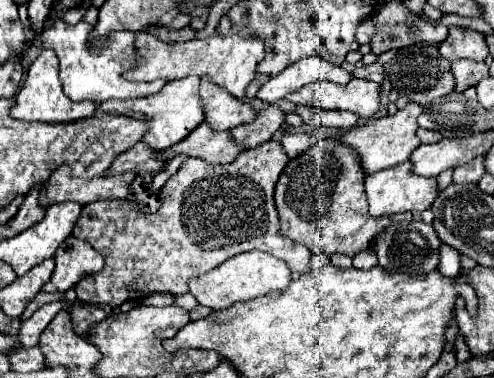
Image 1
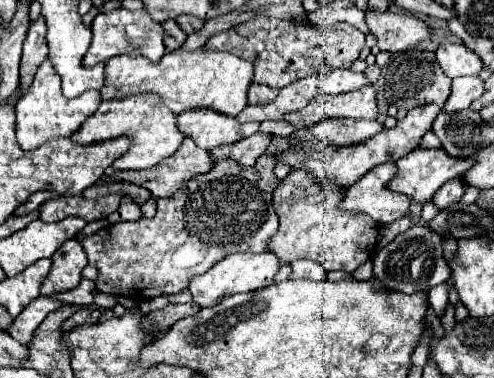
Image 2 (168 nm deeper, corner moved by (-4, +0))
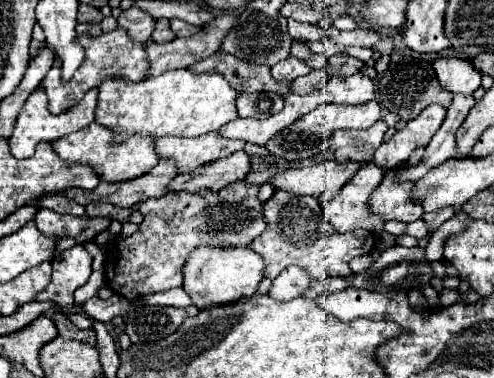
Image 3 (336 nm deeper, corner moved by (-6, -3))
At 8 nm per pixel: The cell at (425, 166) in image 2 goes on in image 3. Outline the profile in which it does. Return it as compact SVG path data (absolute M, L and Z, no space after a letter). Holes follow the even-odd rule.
M394 166L386 172L382 184L370 196L370 210L384 220L414 222L424 214L424 210L422 204L412 198L414 182L396 182L398 168L402 166Z

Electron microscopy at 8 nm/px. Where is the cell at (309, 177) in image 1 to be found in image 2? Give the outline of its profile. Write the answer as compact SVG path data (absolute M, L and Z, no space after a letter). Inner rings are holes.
M292 171L284 181L278 183L278 187L274 191L274 209L278 213L280 227L274 233L274 237L268 241L268 251L280 259L280 265L292 263L296 259L312 259L312 261L320 263L326 273L336 271L336 269L352 273L358 265L368 261L368 257L374 251L376 239L378 239L378 225L368 215L340 211L338 203L342 199L342 193L344 193L344 189L336 187L332 183L318 185L318 181L314 181L314 177L308 175L306 171Z

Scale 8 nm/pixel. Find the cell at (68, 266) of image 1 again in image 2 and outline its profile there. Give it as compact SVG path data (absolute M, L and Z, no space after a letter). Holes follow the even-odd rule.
M76 239L66 241L52 255L52 271L48 273L48 281L52 283L52 293L64 293L78 287L82 279L82 269L88 265L82 245Z

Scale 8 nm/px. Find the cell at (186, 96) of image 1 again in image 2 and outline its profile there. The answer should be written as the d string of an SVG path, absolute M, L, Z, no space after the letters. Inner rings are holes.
M136 95L122 101L102 101L98 111L88 117L80 131L76 131L70 139L76 139L76 143L100 143L104 139L116 139L122 135L130 137L132 145L120 159L114 161L112 167L116 171L154 167L156 163L170 157L184 141L184 135L176 127L176 115L160 105L160 97L156 95Z

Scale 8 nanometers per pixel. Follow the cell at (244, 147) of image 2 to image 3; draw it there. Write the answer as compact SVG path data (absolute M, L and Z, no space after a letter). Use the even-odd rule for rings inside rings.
M246 150L234 152L222 160L214 160L210 164L204 164L188 174L178 174L174 178L174 184L170 184L170 190L174 192L196 192L200 188L224 188L226 184L232 184L236 180L246 178L252 166L252 156Z

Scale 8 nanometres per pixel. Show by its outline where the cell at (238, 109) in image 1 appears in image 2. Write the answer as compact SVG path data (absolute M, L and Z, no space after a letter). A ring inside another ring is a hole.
M192 109L192 111L186 111L186 113L178 115L178 129L186 137L192 137L194 143L200 149L214 149L214 147L220 147L220 145L240 141L240 139L256 133L258 127L260 127L260 123L238 123L234 117L226 117L226 115L210 111L210 109Z

